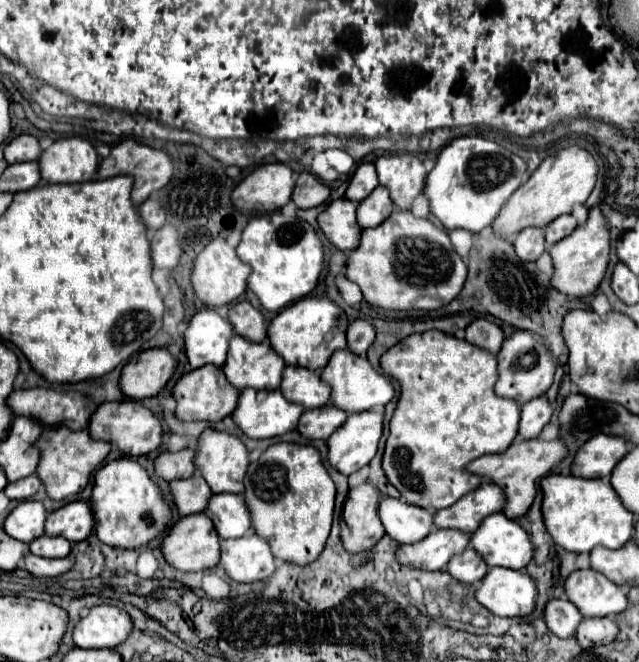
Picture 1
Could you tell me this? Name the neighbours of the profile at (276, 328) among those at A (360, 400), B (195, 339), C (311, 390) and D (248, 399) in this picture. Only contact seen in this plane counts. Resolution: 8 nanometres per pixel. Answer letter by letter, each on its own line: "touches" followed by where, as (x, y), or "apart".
A: touches (330, 356)
B: apart
C: touches (303, 366)
D: apart

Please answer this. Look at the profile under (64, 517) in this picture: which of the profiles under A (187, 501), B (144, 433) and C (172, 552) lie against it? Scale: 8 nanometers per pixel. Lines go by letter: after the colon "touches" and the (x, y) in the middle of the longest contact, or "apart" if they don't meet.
A: apart
B: apart
C: apart

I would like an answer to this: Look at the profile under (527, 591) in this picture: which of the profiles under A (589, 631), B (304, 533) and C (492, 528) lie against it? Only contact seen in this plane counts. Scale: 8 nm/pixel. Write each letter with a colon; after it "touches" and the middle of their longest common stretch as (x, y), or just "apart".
A: apart
B: apart
C: touches (508, 568)

